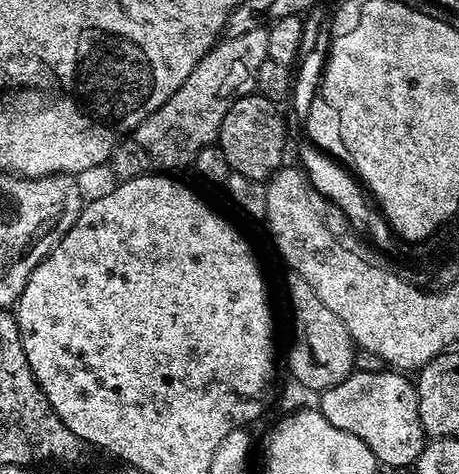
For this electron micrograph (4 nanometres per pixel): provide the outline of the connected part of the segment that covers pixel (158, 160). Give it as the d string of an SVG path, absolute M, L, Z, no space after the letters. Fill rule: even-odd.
M267 29L251 30L242 36L225 37L190 72L190 76L145 120L117 146L110 159L110 167L117 179L137 178L143 174L163 174L191 167L200 150L207 150L220 137L220 125L239 98L253 93L256 73L268 61Z

